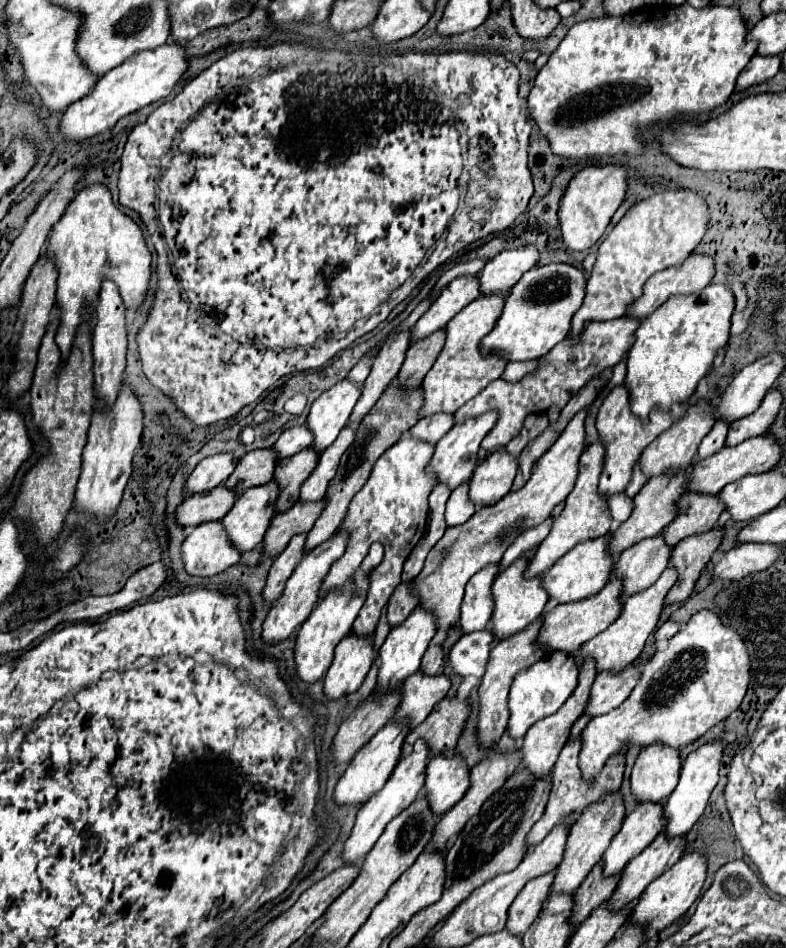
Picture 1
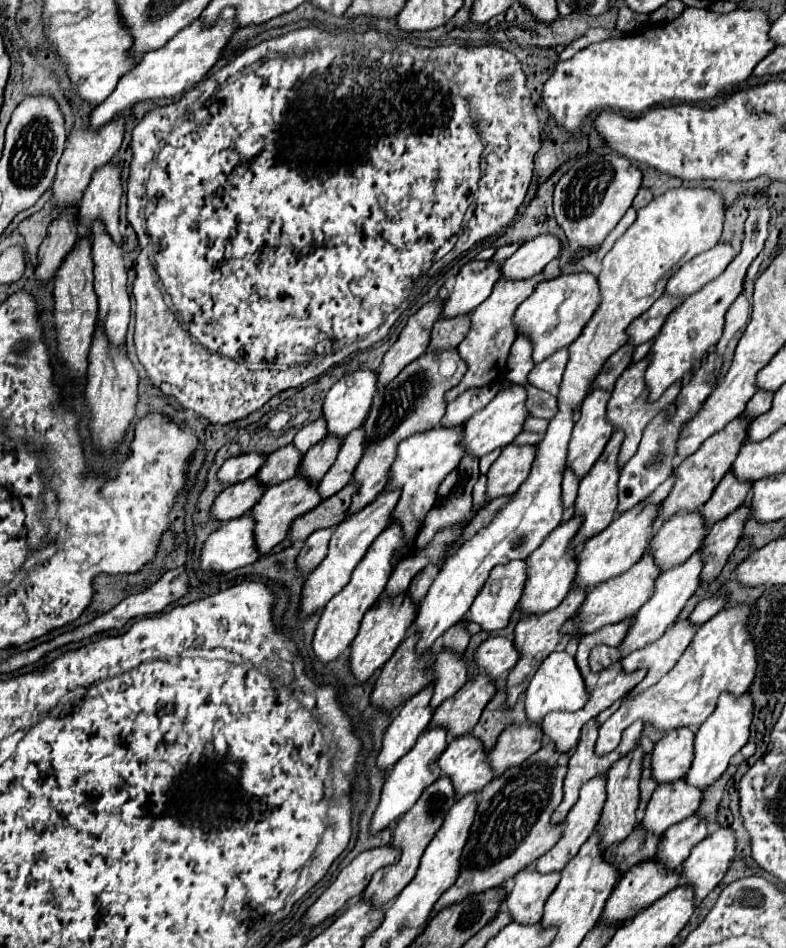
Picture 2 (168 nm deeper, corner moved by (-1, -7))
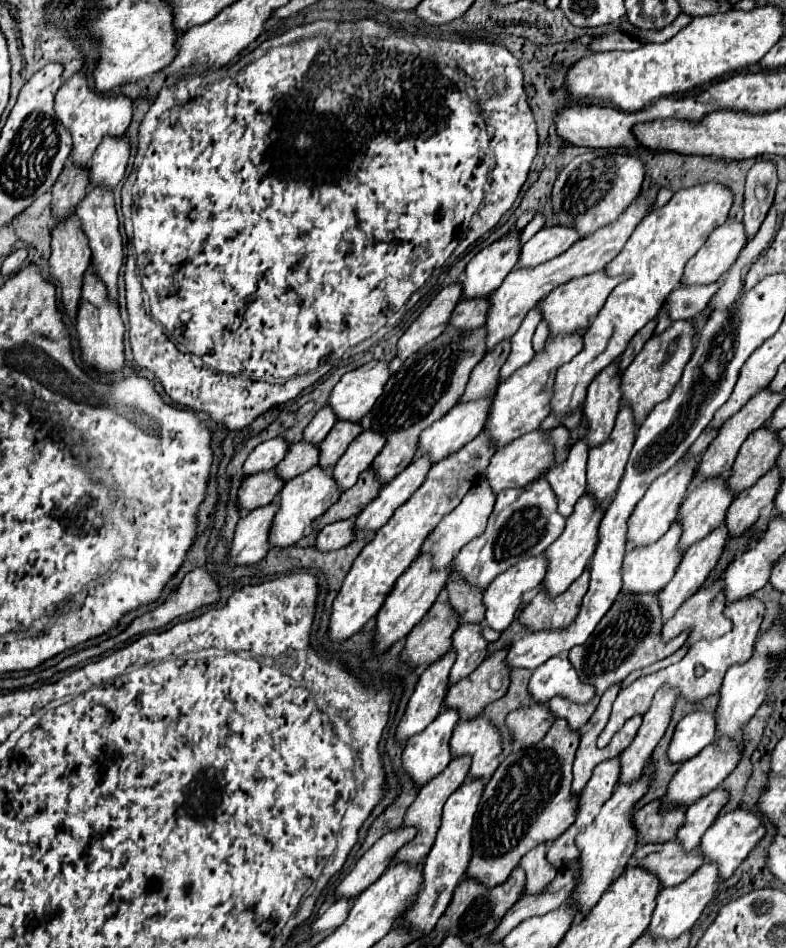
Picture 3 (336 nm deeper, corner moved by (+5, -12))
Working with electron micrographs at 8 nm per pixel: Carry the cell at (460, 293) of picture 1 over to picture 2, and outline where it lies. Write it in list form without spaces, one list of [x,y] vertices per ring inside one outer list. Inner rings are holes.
[[[473,261],[463,265],[457,275],[453,293],[443,305],[441,319],[471,313],[489,297],[497,279],[499,279],[499,265],[495,265],[493,261]]]

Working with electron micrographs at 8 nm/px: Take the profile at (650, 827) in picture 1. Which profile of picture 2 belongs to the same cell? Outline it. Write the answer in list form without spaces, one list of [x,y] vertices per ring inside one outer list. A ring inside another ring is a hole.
[[[683,779],[671,785],[659,785],[647,803],[643,819],[635,823],[635,829],[661,837],[667,827],[691,817],[697,811],[701,799],[703,791],[687,785]]]

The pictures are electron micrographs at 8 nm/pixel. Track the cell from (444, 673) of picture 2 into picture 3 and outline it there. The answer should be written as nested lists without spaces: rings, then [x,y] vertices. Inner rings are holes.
[[[481,624],[475,626],[459,626],[459,630],[453,634],[451,648],[457,652],[457,660],[451,670],[449,686],[471,674],[487,656],[487,642],[481,636]]]

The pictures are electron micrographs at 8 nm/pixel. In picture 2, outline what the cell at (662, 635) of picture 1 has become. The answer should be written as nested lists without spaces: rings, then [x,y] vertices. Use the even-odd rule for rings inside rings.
[[[709,597],[709,599],[701,601],[701,603],[693,609],[693,613],[689,615],[689,623],[695,627],[695,625],[701,625],[701,623],[709,621],[717,611],[723,609],[723,605],[725,605],[725,599],[723,599],[723,597],[719,597],[719,599]]]

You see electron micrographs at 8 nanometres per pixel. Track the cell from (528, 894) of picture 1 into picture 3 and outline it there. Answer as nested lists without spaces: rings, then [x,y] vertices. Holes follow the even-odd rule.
[[[539,844],[521,858],[521,866],[527,874],[525,894],[539,894],[557,874],[557,870],[547,862],[547,846]]]

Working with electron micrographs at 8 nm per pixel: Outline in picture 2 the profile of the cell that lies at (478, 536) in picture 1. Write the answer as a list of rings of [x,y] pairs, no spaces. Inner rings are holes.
[[[591,391],[581,405],[579,421],[573,427],[565,469],[571,469],[579,481],[601,457],[605,443],[613,433],[613,427],[605,419],[607,399],[609,399],[609,393]]]

